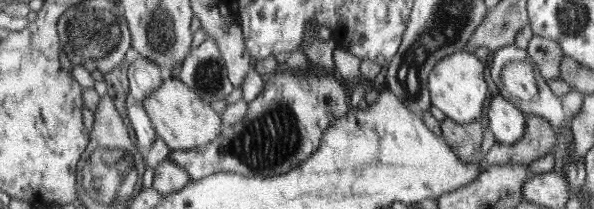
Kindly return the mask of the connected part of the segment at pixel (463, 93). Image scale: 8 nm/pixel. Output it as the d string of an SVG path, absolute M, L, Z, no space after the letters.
M455 52L443 57L432 68L428 76L428 89L432 106L437 106L446 118L458 123L471 123L480 119L483 104L487 98L487 83L485 82L485 69L474 53Z

